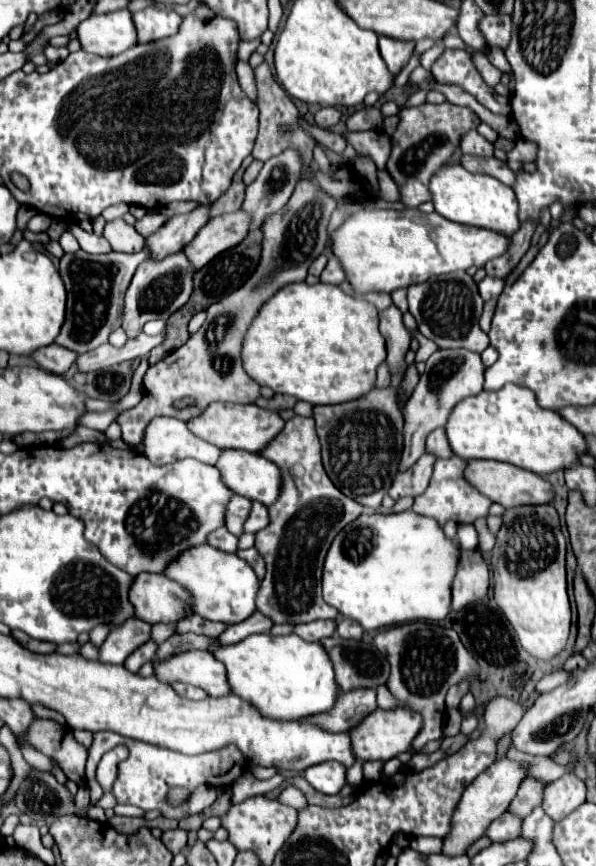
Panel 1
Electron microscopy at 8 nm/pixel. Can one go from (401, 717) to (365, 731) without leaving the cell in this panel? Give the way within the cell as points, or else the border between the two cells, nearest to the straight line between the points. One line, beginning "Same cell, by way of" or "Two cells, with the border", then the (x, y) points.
Same cell, by way of (372, 729)

